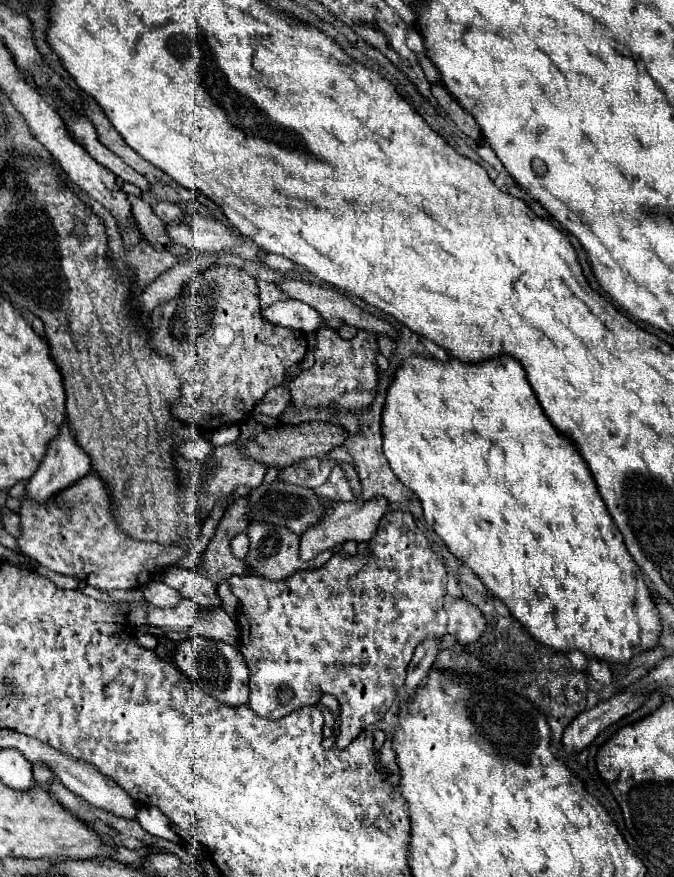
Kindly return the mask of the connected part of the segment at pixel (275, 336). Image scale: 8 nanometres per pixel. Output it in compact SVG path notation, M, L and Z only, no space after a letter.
M232 266L208 268L208 272L202 272L188 284L182 296L156 308L152 316L154 318L148 324L150 348L180 368L182 400L176 402L176 406L180 406L180 416L186 422L196 422L206 430L214 430L220 424L238 424L244 420L252 412L254 404L262 400L260 396L280 386L288 368L296 366L308 350L308 342L302 332L272 324L262 318L258 308L256 280L244 270Z

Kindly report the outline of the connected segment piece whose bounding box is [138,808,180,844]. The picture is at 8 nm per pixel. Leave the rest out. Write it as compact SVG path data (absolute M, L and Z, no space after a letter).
M142 808L138 812L138 822L152 836L180 844L180 836L176 832L172 832L172 824L168 822L168 818L158 808Z

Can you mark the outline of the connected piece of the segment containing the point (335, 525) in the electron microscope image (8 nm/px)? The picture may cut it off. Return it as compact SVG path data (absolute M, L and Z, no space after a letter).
M354 500L354 502L346 502L346 504L328 504L324 518L316 526L310 526L308 532L304 532L300 536L300 560L312 560L318 554L332 550L334 546L344 544L348 540L368 542L374 536L378 522L386 510L388 510L386 500L372 500L372 502Z

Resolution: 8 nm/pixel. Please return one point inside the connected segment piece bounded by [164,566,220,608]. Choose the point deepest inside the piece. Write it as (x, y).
(192, 585)

